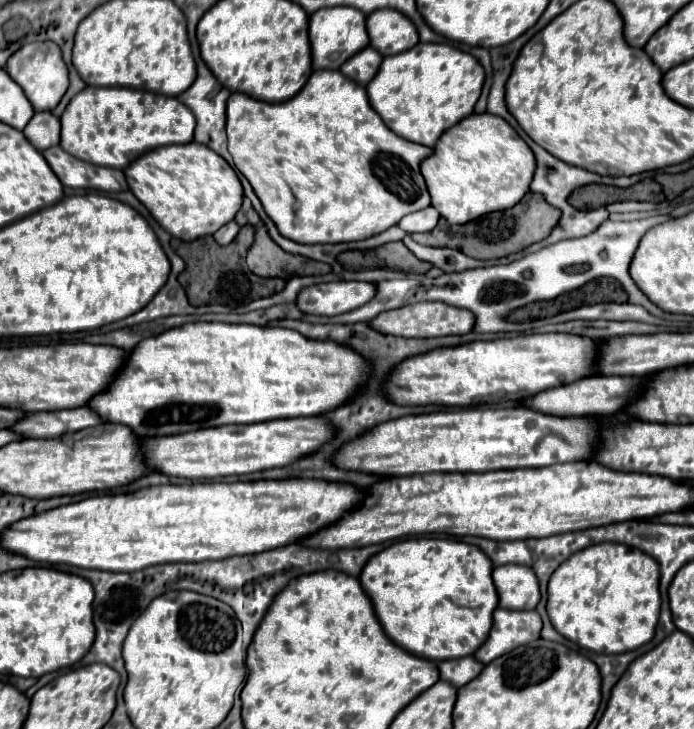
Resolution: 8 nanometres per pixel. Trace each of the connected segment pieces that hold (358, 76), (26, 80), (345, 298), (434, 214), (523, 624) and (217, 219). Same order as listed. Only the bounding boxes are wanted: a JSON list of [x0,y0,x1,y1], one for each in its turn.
[[340,46,382,86],[6,42,68,110],[296,282,374,316],[398,206,440,232],[474,608,542,664],[124,142,244,242]]

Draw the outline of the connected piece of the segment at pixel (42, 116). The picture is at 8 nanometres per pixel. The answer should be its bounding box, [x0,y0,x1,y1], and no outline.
[24,112,60,150]

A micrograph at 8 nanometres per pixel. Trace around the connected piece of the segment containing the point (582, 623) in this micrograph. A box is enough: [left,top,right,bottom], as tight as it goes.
[546,542,660,654]

